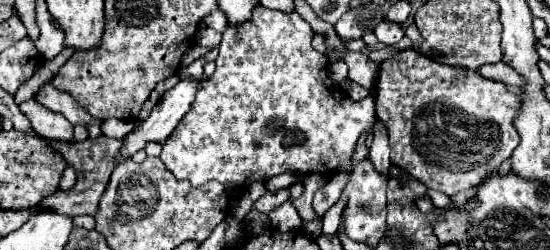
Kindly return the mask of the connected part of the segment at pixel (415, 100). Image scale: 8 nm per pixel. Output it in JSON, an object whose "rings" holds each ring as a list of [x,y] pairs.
{"rings":[[[411,48],[381,62],[375,84],[377,118],[381,118],[389,130],[391,164],[405,168],[427,188],[455,196],[457,192],[479,186],[485,176],[495,172],[519,144],[519,134],[513,126],[513,118],[519,112],[519,96],[509,92],[501,82],[483,78],[473,70],[453,68],[433,58],[429,58],[429,62],[423,60],[427,60],[427,56]]]}

